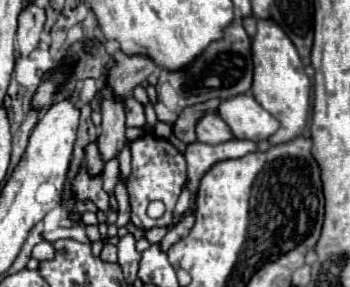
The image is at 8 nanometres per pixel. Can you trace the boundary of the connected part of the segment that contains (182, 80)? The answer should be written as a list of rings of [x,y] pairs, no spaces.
[[[232,22],[224,30],[224,38],[212,42],[206,52],[196,58],[188,68],[178,70],[178,72],[166,72],[162,70],[156,92],[158,92],[158,102],[154,106],[158,120],[172,124],[176,116],[180,114],[182,108],[206,102],[210,98],[232,98],[238,94],[248,94],[252,88],[252,58],[250,58],[250,36],[246,34],[242,22]]]

